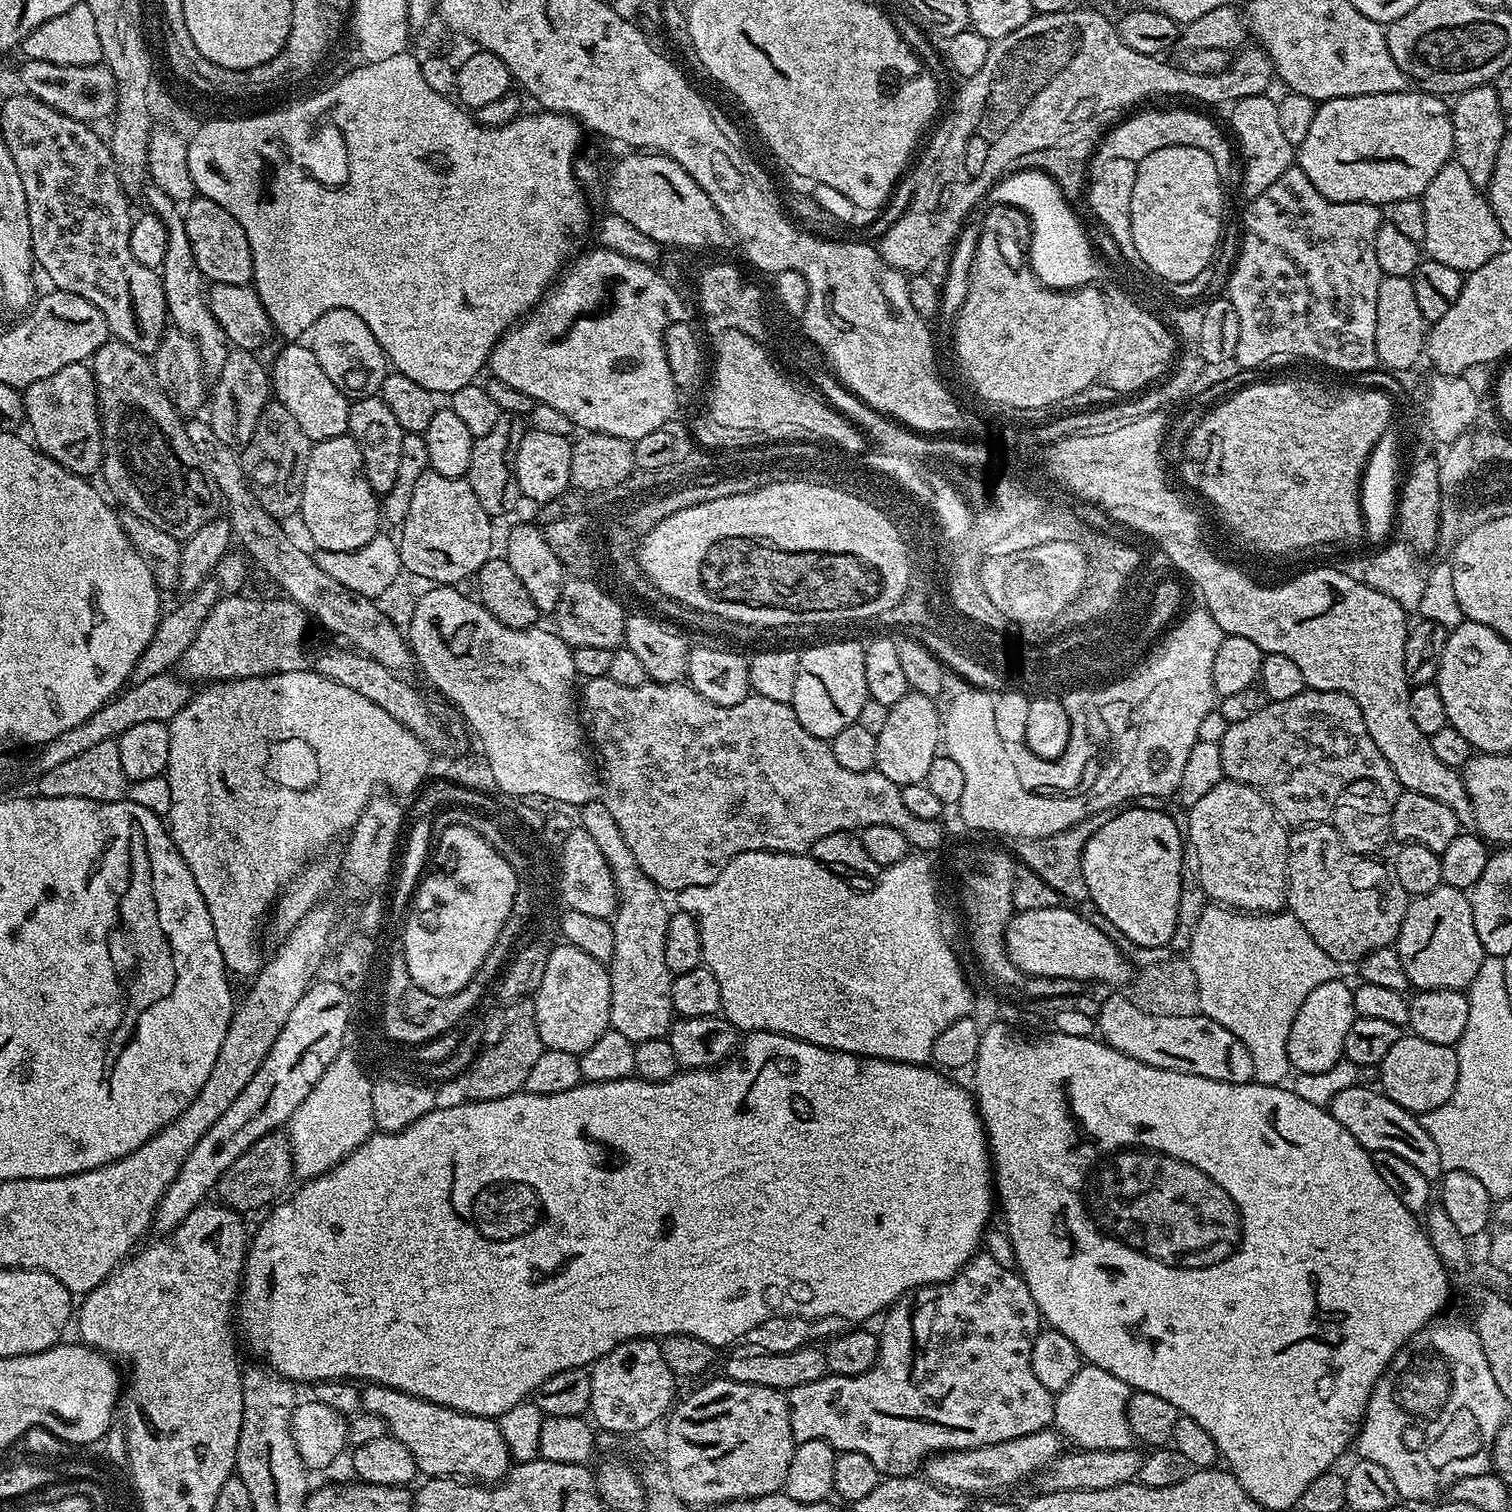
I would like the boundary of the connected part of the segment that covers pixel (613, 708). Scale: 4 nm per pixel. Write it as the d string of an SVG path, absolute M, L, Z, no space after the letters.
M608 675L599 676L593 680L584 680L582 684L582 695L579 697L579 713L582 717L582 723L586 729L587 738L590 741L591 747L598 753L598 760L602 766L602 781L603 781L603 802L610 810L610 818L614 818L614 822L618 822L618 830L622 830L622 838L626 838L626 846L630 846L630 854L634 854L634 858L638 858L638 866L642 866L642 870L656 884L657 888L668 894L678 894L683 888L690 886L710 886L710 882L714 882L714 878L718 878L718 874L722 874L722 870L726 870L726 866L738 854L746 854L747 852L794 852L797 854L811 853L814 842L818 842L818 838L826 838L826 834L834 834L835 832L852 832L853 830L863 830L870 826L894 826L894 830L899 830L906 838L909 846L916 850L924 850L920 848L936 848L944 840L943 823L940 820L927 820L926 818L917 818L914 814L910 814L910 810L906 810L906 805L903 804L900 797L901 785L890 782L890 778L886 778L886 774L875 770L870 772L855 772L854 770L846 770L834 759L834 750L831 743L827 740L820 740L814 734L810 734L810 730L806 730L806 726L802 726L802 722L798 722L796 712L791 704L783 704L782 702L773 702L771 698L762 698L755 694L749 694L745 700L738 702L738 706L718 706L714 702L710 702L706 698L702 698L702 694L698 694L687 683L673 682L670 684L657 684L649 682L642 686L621 686L618 682L611 680Z

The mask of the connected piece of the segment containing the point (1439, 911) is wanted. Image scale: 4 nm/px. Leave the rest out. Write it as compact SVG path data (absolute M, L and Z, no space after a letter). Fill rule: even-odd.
M1441 883L1440 887L1430 890L1430 894L1415 897L1408 905L1406 918L1402 918L1402 926L1396 936L1394 947L1402 958L1402 970L1406 970L1406 978L1413 989L1422 992L1467 990L1470 982L1474 982L1474 974L1478 974L1478 966L1482 966L1486 955L1474 928L1474 914L1471 913L1469 893Z

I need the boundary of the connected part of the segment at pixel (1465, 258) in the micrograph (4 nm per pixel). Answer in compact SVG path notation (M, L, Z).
M1454 162L1444 164L1424 191L1422 203L1426 210L1426 238L1422 248L1427 259L1467 274L1478 270L1478 266L1486 266L1490 258L1504 251L1502 226L1498 226L1498 218L1494 218L1488 197L1470 182L1462 166Z

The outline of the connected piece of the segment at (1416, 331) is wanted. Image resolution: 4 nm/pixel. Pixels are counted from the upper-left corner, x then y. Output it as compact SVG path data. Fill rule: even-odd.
M1384 276L1378 286L1378 327L1374 329L1377 361L1385 369L1403 374L1425 355L1429 321L1422 318L1414 286L1407 276Z

